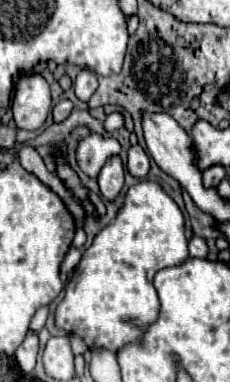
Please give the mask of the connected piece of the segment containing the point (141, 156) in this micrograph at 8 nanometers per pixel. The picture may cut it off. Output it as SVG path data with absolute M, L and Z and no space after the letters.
M135 144L131 150L129 150L129 160L127 160L127 170L131 176L135 178L145 178L147 172L149 172L149 156L145 154L145 150Z

